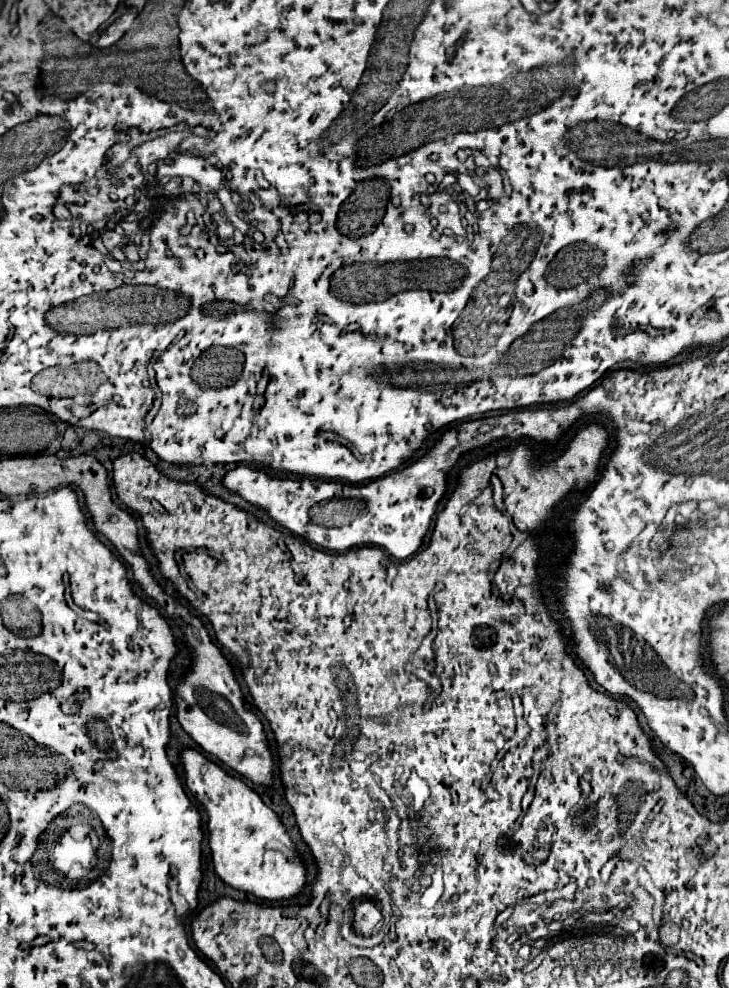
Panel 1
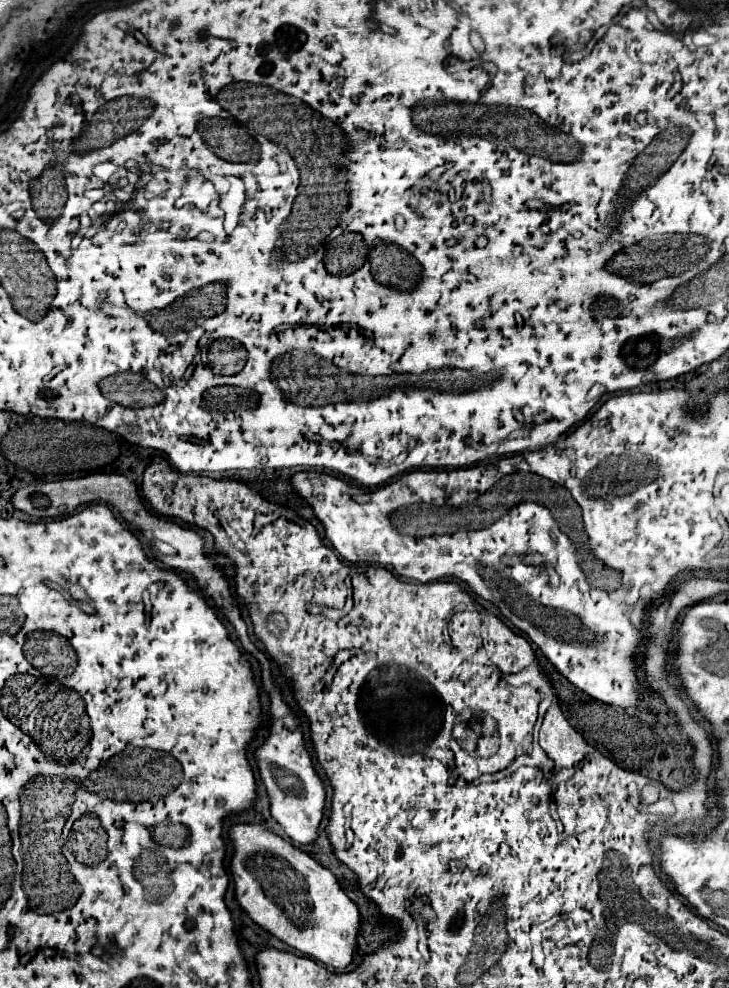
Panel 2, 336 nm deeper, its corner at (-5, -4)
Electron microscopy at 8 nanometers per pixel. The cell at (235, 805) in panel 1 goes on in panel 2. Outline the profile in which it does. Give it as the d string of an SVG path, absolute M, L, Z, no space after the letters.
M239 823L231 829L229 837L235 845L231 859L235 895L247 915L279 941L331 969L351 965L357 951L361 913L357 903L345 895L335 875L261 825Z

